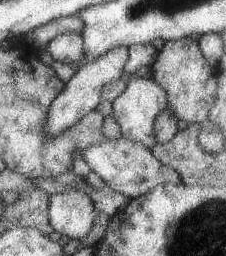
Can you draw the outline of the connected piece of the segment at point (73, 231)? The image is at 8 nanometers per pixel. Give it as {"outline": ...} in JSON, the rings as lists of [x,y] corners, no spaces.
{"outline":[[[80,188],[49,197],[49,220],[64,240],[80,240],[92,229],[98,211],[92,198]]]}

